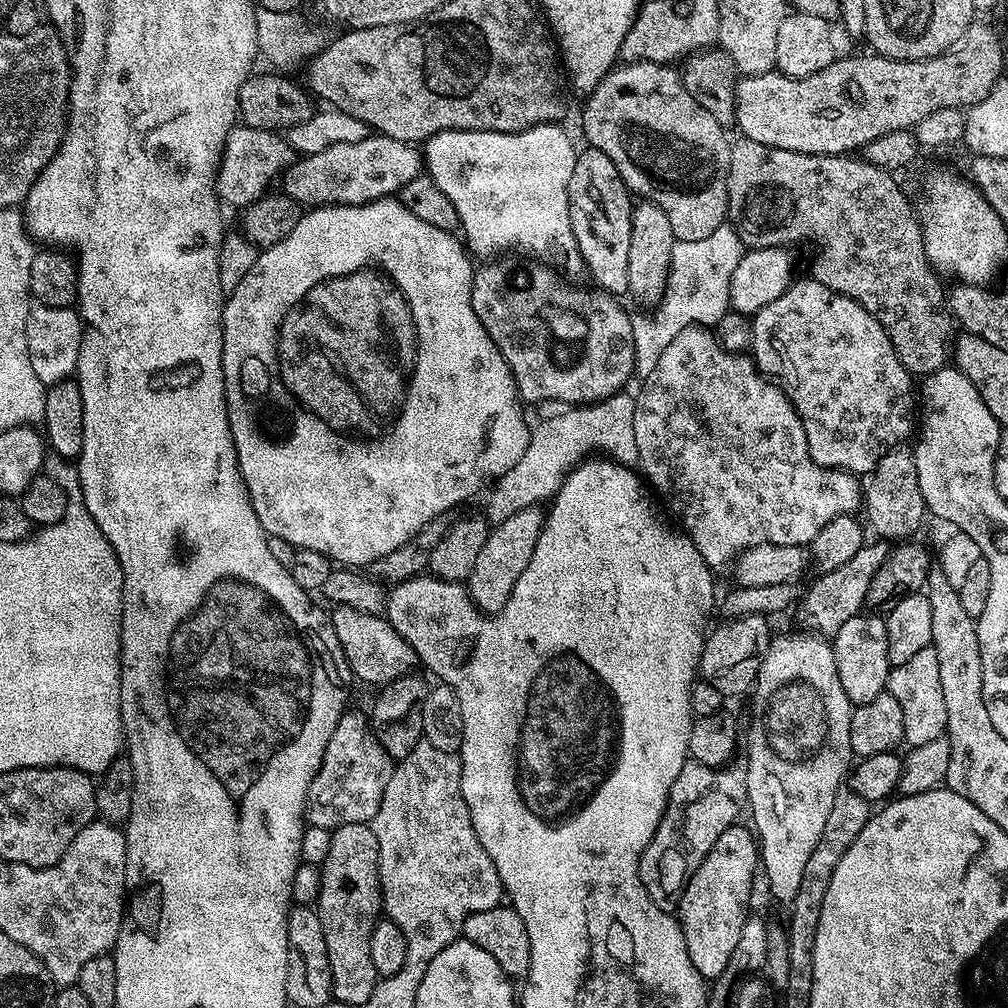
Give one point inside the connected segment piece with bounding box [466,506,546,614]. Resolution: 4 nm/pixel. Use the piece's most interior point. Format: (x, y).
(509, 546)

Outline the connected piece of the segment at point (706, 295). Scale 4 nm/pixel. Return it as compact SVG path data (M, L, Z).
M720 225L717 231L709 237L700 238L695 242L679 240L671 251L671 270L667 276L667 285L664 288L663 298L657 305L658 314L654 318L650 314L637 314L632 316L631 332L635 350L635 373L644 378L652 373L654 366L658 364L658 358L662 350L677 337L683 329L692 327L713 327L729 311L729 288L730 278L733 277L734 269L744 253L744 245L740 241L735 229L729 225Z

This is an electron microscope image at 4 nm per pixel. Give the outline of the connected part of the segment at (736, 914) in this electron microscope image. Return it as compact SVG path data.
M737 822L722 830L718 842L710 846L710 854L706 854L702 866L694 870L694 878L690 878L680 899L678 919L686 938L686 950L690 950L690 962L694 962L694 970L698 970L698 974L702 974L708 982L719 980L722 970L726 970L726 965L734 955L738 934L750 915L748 899L752 896L752 879L758 876L758 841L753 829L748 826L743 828L742 825L743 823Z

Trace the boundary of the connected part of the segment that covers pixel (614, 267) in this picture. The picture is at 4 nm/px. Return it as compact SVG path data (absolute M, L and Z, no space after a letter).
M591 146L585 149L585 152L583 149L577 155L574 174L570 174L570 226L574 230L576 248L584 259L587 275L592 275L596 283L593 285L613 298L620 298L628 292L626 262L630 258L634 200L618 174L618 166L614 166L614 162L610 162L602 150Z

